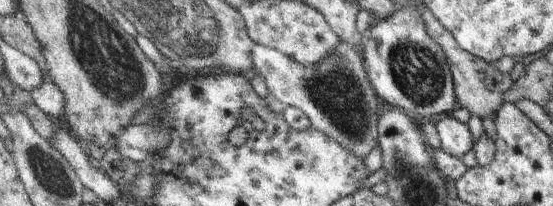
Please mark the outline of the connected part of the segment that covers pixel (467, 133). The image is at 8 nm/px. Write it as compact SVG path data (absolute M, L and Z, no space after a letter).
M447 114L437 124L440 138L442 140L441 149L451 154L451 156L465 156L467 152L474 150L473 134L469 126Z

